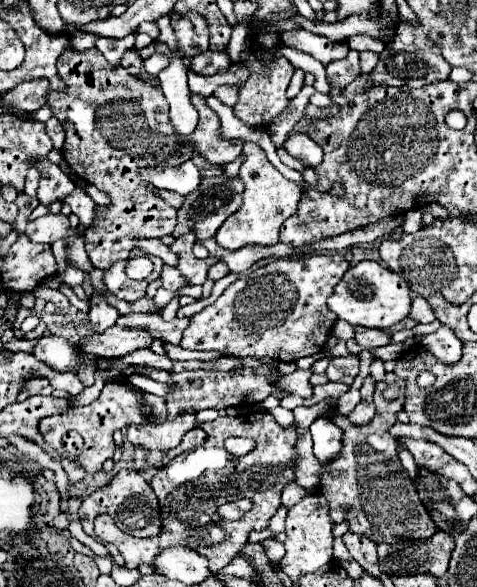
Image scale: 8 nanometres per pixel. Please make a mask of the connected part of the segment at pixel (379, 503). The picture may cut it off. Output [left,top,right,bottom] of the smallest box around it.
[321,373,437,543]

